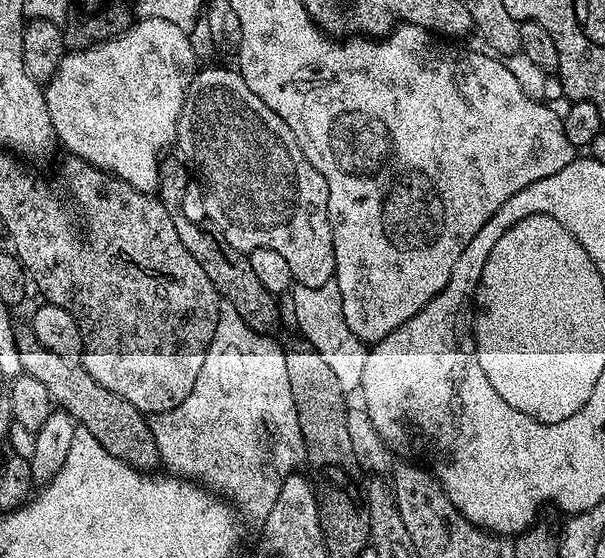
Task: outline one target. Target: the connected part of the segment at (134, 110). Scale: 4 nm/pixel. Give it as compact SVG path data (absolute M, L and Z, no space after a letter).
M145 16L113 40L98 42L81 52L69 51L60 59L54 78L50 78L44 88L46 110L50 110L55 139L59 143L61 140L71 155L109 172L134 186L134 190L155 193L160 182L162 153L173 147L188 87L198 71L192 39L189 33L178 30L174 22Z

